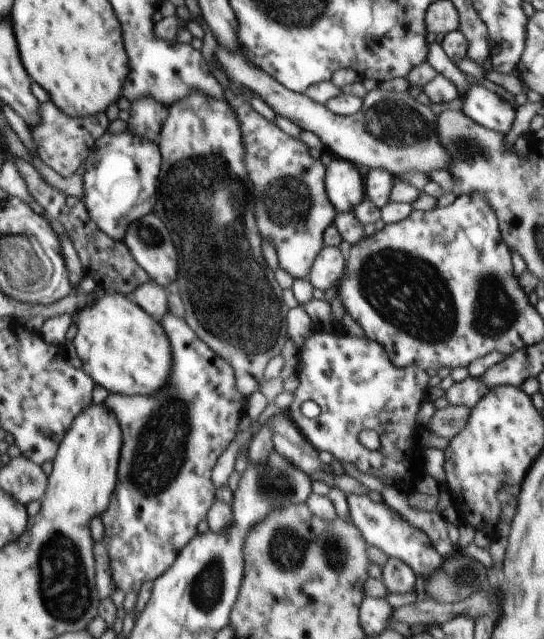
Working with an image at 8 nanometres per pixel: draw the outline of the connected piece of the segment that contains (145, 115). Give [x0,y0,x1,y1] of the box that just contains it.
[130,97,168,143]

